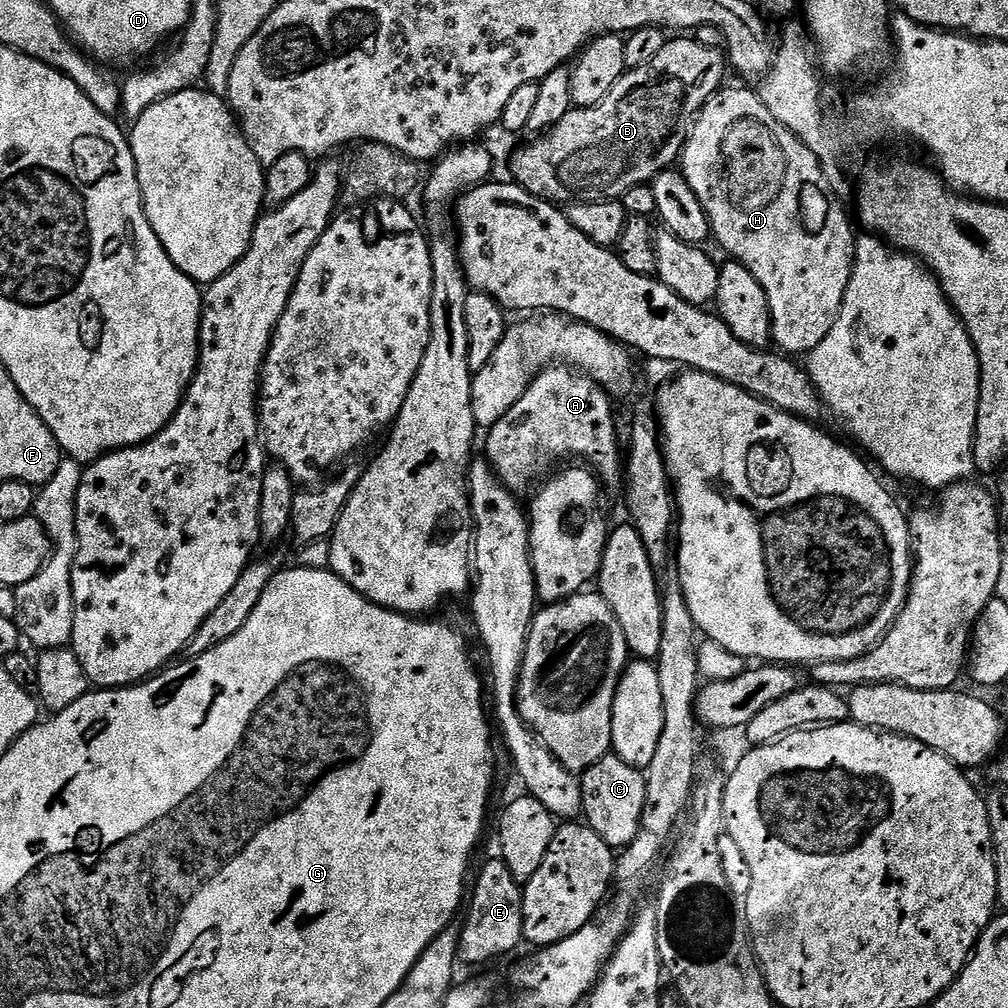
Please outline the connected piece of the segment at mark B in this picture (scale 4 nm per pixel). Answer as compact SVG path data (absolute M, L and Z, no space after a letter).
M694 38L669 39L662 51L651 62L646 62L646 66L625 71L614 90L610 90L598 106L573 107L562 122L537 135L533 144L518 149L512 156L511 179L530 194L557 206L620 200L634 190L634 186L651 184L659 172L669 171L679 161L690 131L690 121L725 83L724 64L726 68L725 53L719 48L702 46Z

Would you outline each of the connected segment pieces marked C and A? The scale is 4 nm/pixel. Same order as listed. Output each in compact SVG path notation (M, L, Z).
M614 754L602 757L594 766L590 766L579 777L582 790L582 816L588 827L602 838L613 850L623 850L628 847L640 829L642 810L646 806L645 773L634 766L626 766L622 758Z
M549 366L537 374L535 380L529 384L526 394L518 398L516 405L506 414L502 414L502 418L498 418L492 428L487 429L486 459L496 472L497 478L517 494L523 494L528 487L531 489L537 482L543 481L557 467L555 464L559 460L568 460L571 456L576 459L573 461L590 466L605 489L611 490L619 484L621 487L626 468L622 463L622 436L616 433L616 420L612 417L612 403L613 397L588 373L568 366Z

